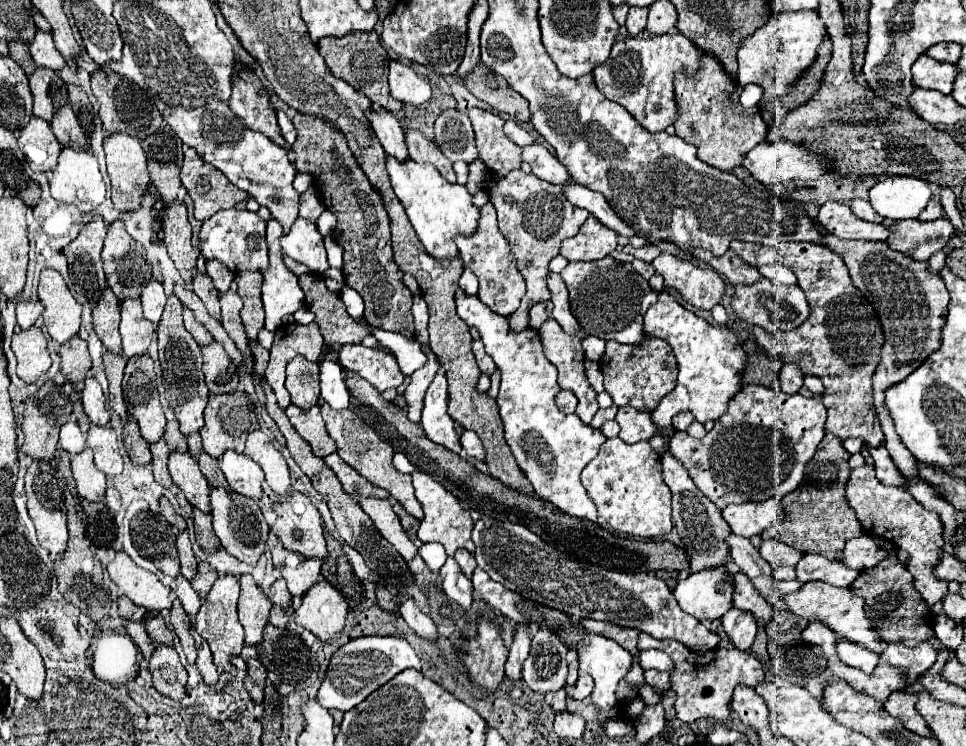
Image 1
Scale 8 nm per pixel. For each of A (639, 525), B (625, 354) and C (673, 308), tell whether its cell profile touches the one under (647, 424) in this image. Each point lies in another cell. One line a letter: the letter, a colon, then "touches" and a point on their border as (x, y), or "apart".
A: touches (631, 443)
B: touches (635, 407)
C: touches (654, 422)

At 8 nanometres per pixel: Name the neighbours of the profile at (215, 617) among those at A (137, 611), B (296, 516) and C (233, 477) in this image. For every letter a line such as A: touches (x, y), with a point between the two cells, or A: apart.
A: apart
B: apart
C: apart

